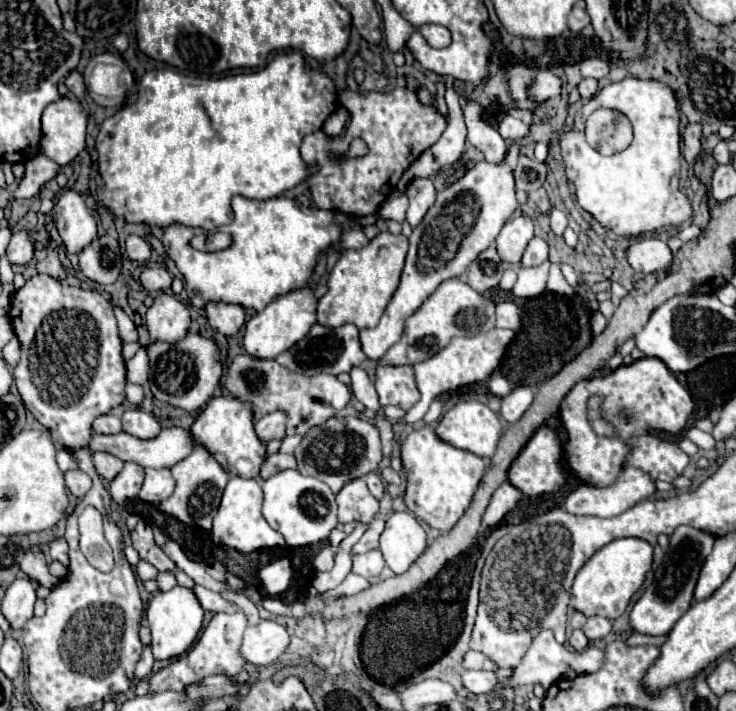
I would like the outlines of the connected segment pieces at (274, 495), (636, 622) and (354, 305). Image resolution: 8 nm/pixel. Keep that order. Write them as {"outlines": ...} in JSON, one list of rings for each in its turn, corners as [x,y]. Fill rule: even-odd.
{"outlines":[[[[284,469],[268,479],[262,479],[264,489],[264,519],[276,529],[290,547],[304,547],[328,539],[336,527],[336,499],[332,489],[316,477],[306,477],[298,469]]],[[[680,525],[670,535],[670,549],[668,549],[662,565],[654,573],[654,583],[644,591],[644,595],[632,607],[630,625],[634,627],[636,633],[666,635],[676,625],[676,621],[692,605],[694,587],[696,587],[696,581],[698,581],[698,575],[700,575],[700,569],[702,569],[706,557],[712,553],[712,545],[714,545],[714,537],[692,525]]],[[[380,231],[362,249],[344,251],[330,273],[328,293],[318,303],[318,323],[338,327],[346,321],[352,321],[358,329],[378,325],[388,301],[400,283],[406,251],[408,237],[402,233],[394,235],[390,231]]]]}

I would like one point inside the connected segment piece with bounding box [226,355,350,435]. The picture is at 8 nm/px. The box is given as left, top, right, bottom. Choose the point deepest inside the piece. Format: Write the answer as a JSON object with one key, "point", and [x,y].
{"point":[309,401]}

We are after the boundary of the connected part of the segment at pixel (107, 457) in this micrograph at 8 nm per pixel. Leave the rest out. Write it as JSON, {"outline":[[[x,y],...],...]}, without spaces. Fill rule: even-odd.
{"outline":[[[104,451],[92,453],[92,459],[94,459],[94,467],[96,467],[98,475],[108,479],[108,481],[112,481],[120,473],[120,469],[124,465],[122,459],[118,459],[118,457],[110,455],[110,453],[104,453]]]}

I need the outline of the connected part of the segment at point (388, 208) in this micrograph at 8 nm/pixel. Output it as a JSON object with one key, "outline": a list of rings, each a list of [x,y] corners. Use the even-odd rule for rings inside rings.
{"outline":[[[406,195],[402,197],[394,197],[390,199],[382,209],[380,209],[380,217],[382,219],[396,219],[396,221],[404,221],[404,215],[406,215],[406,207],[408,207],[408,199]]]}

